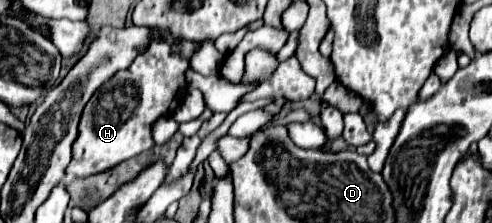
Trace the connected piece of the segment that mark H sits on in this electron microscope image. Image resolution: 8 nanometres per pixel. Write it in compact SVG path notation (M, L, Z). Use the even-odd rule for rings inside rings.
M154 29L166 37L166 41L152 41L150 47L140 53L128 69L114 73L86 103L78 137L72 145L72 161L66 169L70 179L84 179L94 173L106 171L130 157L136 157L144 151L150 151L156 143L152 137L152 125L166 115L172 115L174 109L182 103L186 95L186 69L188 63L182 57L172 55L170 43L174 37L160 29Z

